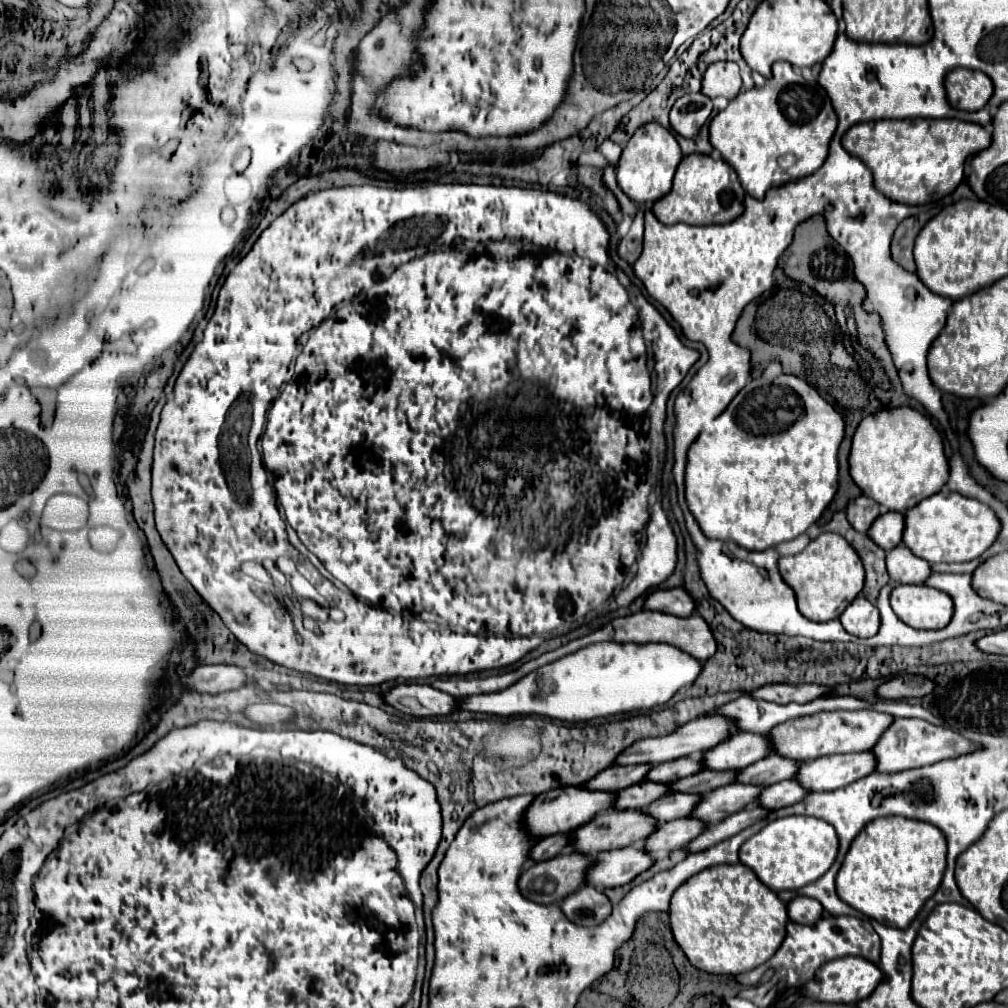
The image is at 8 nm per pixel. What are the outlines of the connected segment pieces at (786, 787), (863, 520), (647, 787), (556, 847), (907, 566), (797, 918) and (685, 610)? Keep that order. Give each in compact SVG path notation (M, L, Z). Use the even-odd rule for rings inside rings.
M782 781L782 783L774 783L762 789L762 795L758 795L756 805L766 807L770 811L786 807L786 805L794 805L798 801L802 801L806 797L806 791L794 783L794 781Z
M860 495L860 497L848 501L846 519L848 519L848 523L850 523L856 531L860 531L860 533L868 531L870 523L872 523L878 515L880 515L878 503L872 501L872 499L868 499L866 495Z
M636 783L616 793L614 809L626 811L626 809L642 809L648 807L652 801L664 797L668 793L668 787L662 783Z
M566 833L564 835L552 835L552 837L546 837L546 839L540 839L532 847L530 861L536 863L536 861L544 861L544 859L556 857L556 855L560 855L566 849L566 845L568 845Z
M898 545L886 555L886 567L890 579L900 585L900 583L924 583L932 569L930 563L916 557L908 547Z
M794 897L788 905L788 917L790 921L794 923L802 923L802 925L810 925L810 923L816 923L822 915L822 905L814 899L808 899L808 897Z
M682 587L658 589L658 591L652 591L646 597L644 609L661 611L678 617L687 617L694 613L694 599L690 599L690 595Z

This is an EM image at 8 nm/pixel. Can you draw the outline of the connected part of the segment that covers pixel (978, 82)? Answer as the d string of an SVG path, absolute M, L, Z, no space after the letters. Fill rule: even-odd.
M952 69L944 79L946 99L954 109L978 111L992 97L994 85L990 77L982 71L972 69Z

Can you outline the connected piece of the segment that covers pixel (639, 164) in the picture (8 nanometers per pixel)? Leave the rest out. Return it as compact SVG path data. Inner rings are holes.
M646 123L632 135L616 163L618 185L640 207L650 207L656 199L664 197L672 189L672 179L680 159L682 151L674 135L658 123Z

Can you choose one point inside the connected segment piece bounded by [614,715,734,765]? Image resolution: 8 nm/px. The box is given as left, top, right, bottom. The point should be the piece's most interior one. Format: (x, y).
(690, 740)

